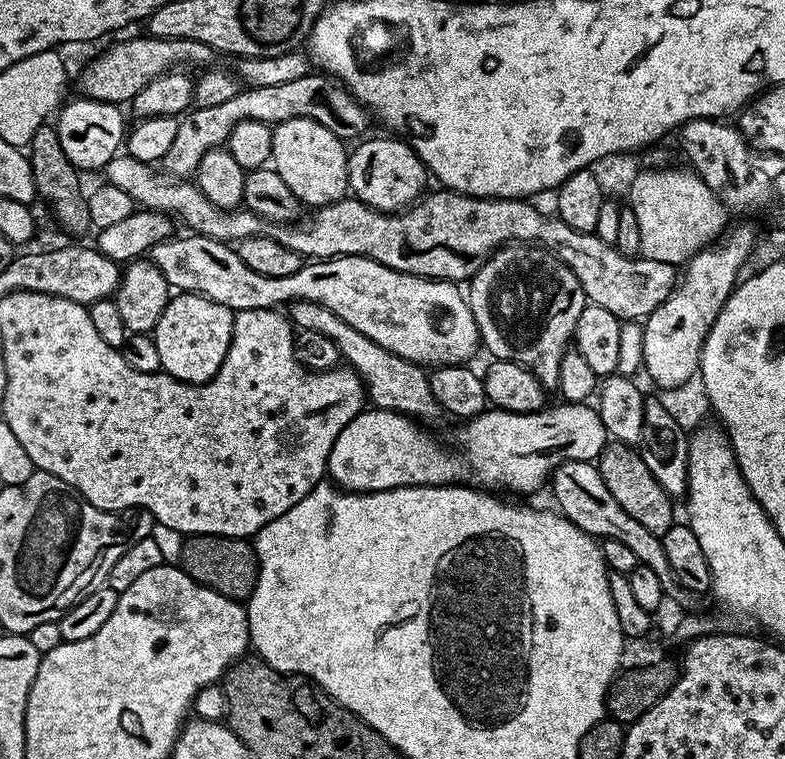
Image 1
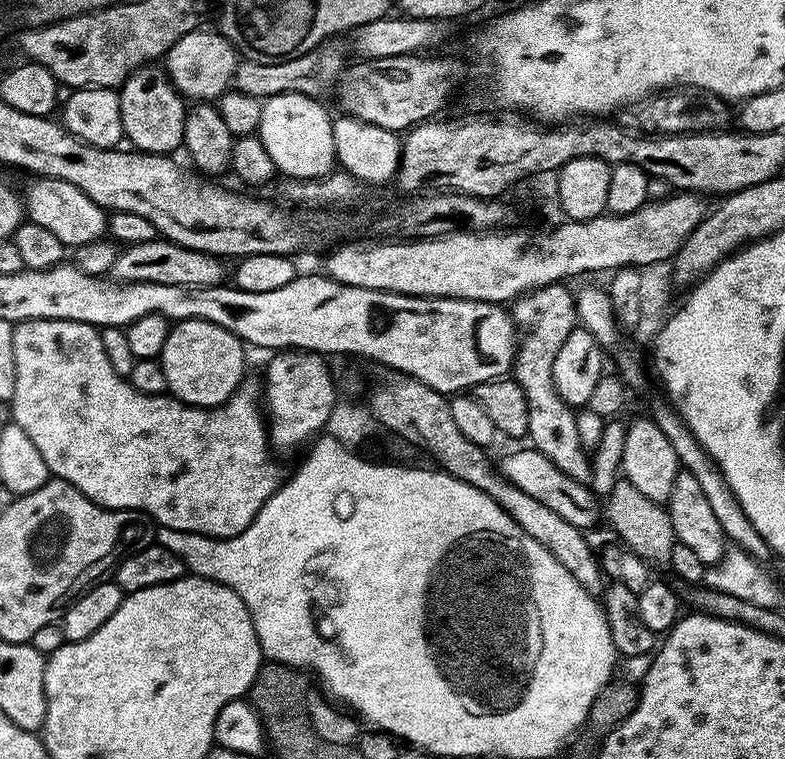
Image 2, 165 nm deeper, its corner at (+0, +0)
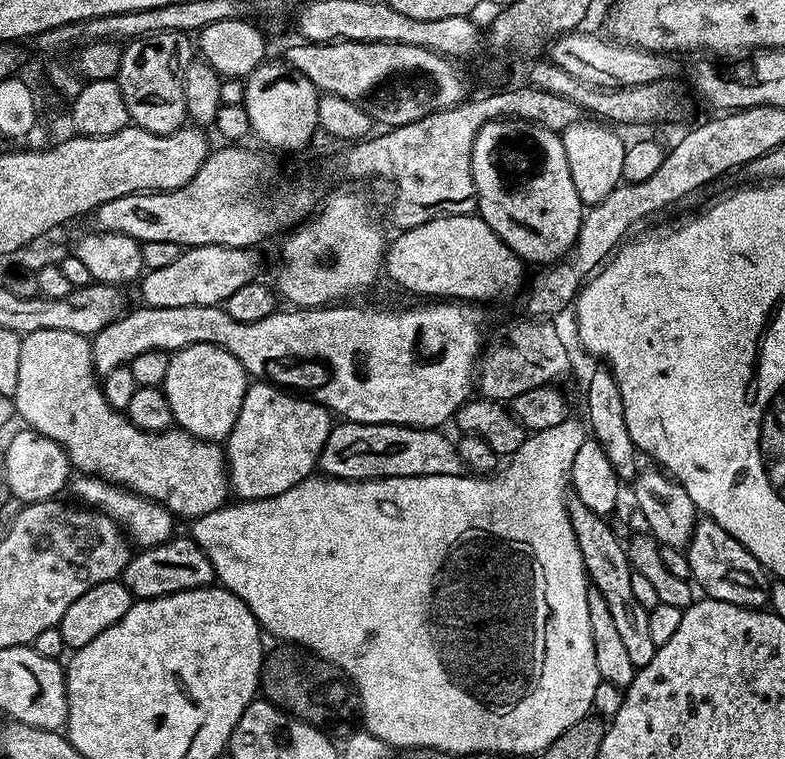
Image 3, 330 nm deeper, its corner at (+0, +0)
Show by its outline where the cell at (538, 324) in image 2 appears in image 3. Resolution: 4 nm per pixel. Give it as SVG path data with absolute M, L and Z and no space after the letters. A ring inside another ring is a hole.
M572 498L568 501L568 513L570 522L574 526L574 536L578 542L578 548L582 550L582 562L584 570L588 573L591 587L606 598L606 606L610 606L610 614L614 617L614 623L622 637L628 651L630 662L634 662L637 670L645 668L654 658L658 645L650 639L650 622L648 621L648 609L641 606L634 598L634 589L630 586L632 577L632 563L628 561L628 549L625 541L616 537L614 529L608 525L605 517L594 514L586 502Z

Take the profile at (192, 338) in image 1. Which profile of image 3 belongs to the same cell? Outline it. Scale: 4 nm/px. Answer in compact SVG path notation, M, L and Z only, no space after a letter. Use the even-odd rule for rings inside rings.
M195 344L171 353L170 370L166 370L162 387L170 402L173 421L183 431L199 440L224 442L232 433L238 410L242 410L242 398L249 383L248 373L234 354L213 344Z

